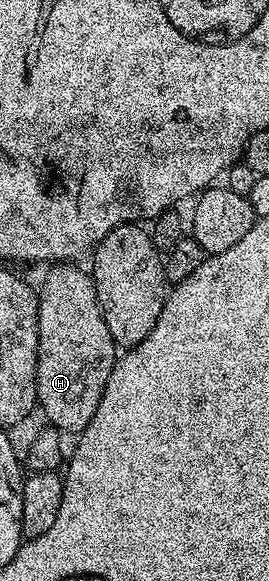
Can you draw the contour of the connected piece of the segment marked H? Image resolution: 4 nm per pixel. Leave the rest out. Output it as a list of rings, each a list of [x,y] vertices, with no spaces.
[[[60,262],[51,265],[46,271],[44,282],[39,285],[38,306],[38,358],[36,359],[36,398],[41,413],[44,412],[51,427],[61,433],[79,434],[89,425],[90,419],[98,410],[110,370],[118,359],[118,346],[113,342],[106,320],[102,316],[97,300],[96,284],[91,275],[78,265]]]

